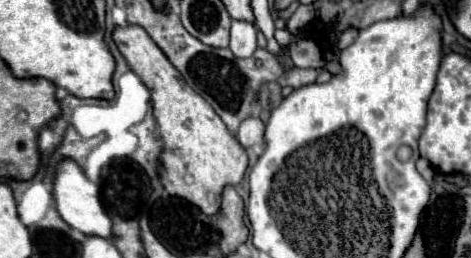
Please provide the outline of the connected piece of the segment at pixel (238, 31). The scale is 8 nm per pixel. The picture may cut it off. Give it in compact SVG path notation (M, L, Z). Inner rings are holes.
M232 21L230 51L236 57L252 57L256 51L256 27L248 21Z

